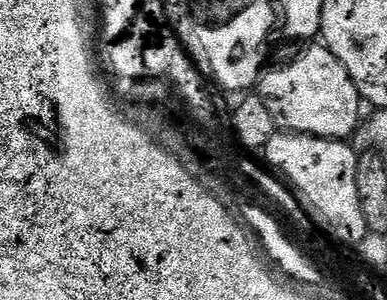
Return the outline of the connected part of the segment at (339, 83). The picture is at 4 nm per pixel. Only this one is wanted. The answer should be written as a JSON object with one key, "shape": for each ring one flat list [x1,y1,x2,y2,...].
{"shape":[[314,42,303,48,306,49,291,64,286,64,283,68,272,69,273,67,271,67,259,79,256,85,257,95,261,96,262,101,268,106,275,125,279,129,299,136,319,136,325,140,346,140,353,132,355,135,360,128,360,116,358,120,360,97,356,86,352,82,348,70,344,70,340,58,336,58,336,54,332,54,321,43]]}

